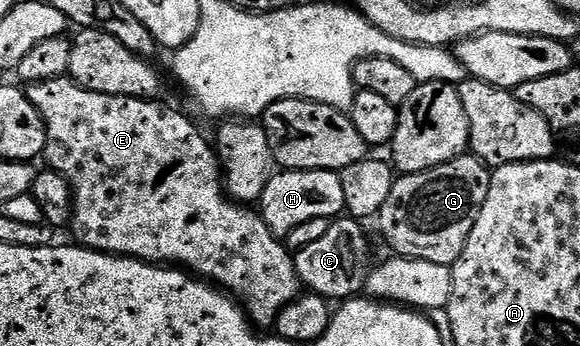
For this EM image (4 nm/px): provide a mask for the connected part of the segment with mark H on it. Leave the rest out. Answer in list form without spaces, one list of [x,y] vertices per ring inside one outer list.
[[[330,170],[277,171],[268,178],[268,185],[258,201],[258,211],[269,230],[281,238],[287,238],[294,226],[302,226],[302,222],[310,222],[310,218],[332,220],[339,217],[344,212],[340,173]]]

